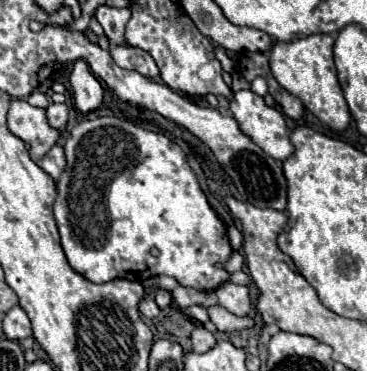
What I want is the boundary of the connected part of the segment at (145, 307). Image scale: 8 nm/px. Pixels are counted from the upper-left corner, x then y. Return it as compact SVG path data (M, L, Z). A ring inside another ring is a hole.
M147 295L147 297L141 299L139 311L141 311L145 317L149 317L149 319L153 319L153 317L159 315L159 307L157 307L157 303L155 303L155 299L153 299L151 295Z

